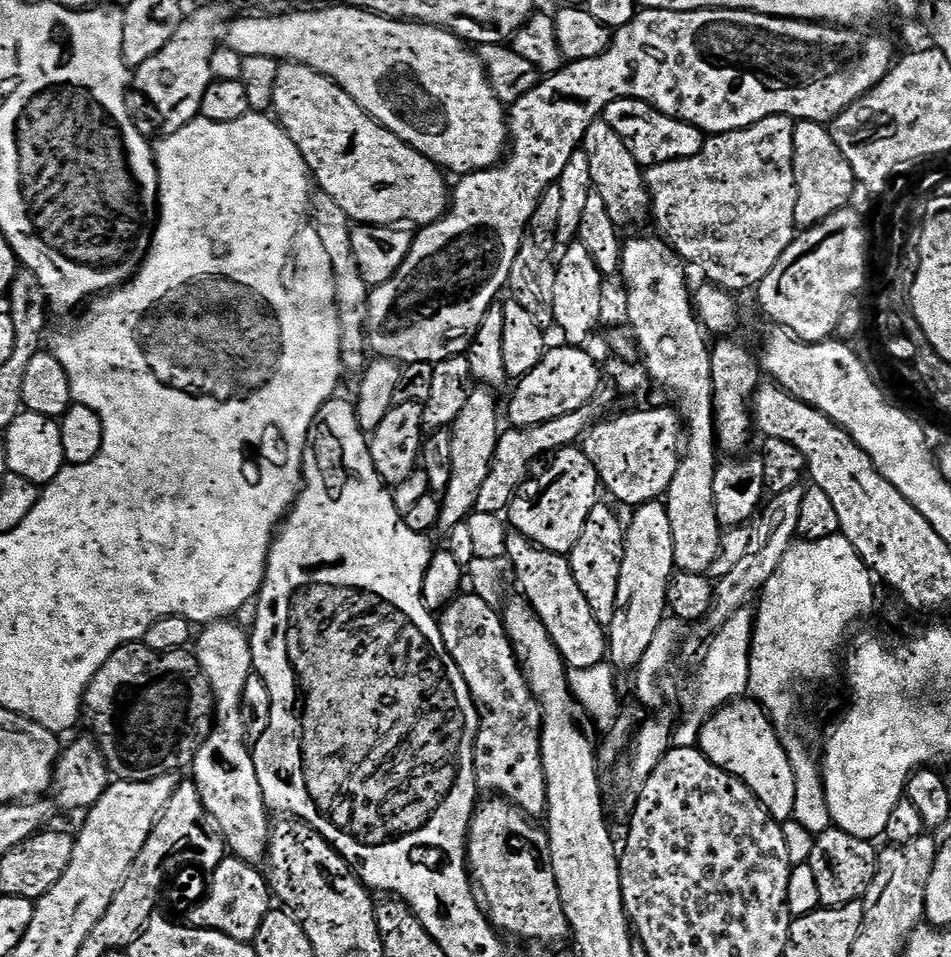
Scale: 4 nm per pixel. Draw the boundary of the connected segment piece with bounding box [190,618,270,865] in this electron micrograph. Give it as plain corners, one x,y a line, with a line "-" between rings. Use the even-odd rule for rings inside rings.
225,618
203,625
194,640
194,655
212,687
216,711
212,733
198,750
190,773
206,810
218,822
227,851
248,864
259,865
268,855
270,809
264,803
262,786
258,786
252,749
242,722
242,690
246,690
246,678
254,674
252,641
245,629
243,632
232,622

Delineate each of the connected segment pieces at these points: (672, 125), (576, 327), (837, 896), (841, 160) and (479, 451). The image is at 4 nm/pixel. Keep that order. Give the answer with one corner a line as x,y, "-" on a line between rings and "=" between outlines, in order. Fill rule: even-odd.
618,98
610,102
610,106
606,106
602,118
610,126
610,130
614,130
614,134
618,134
622,142
626,142
626,150
630,150
630,154
634,154
634,158
645,169
682,158
694,158
694,154
702,150
706,139
705,132
698,126
670,114
662,114
662,110
645,100
=
573,242
563,249
556,264
554,282
554,324
564,335
563,343
568,346
584,346
592,331
600,324
600,311
604,308
605,277
600,275
590,250
579,242
=
835,826
815,837
813,853
810,854
807,864
814,872
818,884
818,898
823,907
837,908
855,900
863,900
870,890
870,882
874,882
878,866
876,846
871,840
854,838
854,834
846,834
846,830
=
809,120
799,121
794,130
794,178
798,190
794,218
800,230
813,228
849,207
853,203
852,195
858,192
854,170
850,170
850,162
846,162
842,150
838,150
831,131
825,125
=
476,386
469,391
466,406
462,406
462,414
452,423
450,429
450,482
442,493
440,505
439,531
450,534
459,524
467,521
476,511
478,494
482,491
482,482
486,482
486,474
490,474
490,462
494,458
494,450
500,441
502,412
496,409
496,396
491,387

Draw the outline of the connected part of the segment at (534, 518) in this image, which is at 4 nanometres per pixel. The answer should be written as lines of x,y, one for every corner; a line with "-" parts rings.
583,447
562,448
551,460
552,465
541,476
533,475
517,490
508,507
506,520
539,548
568,554
578,538
582,538
582,526
586,526
586,518
590,518
590,510
594,510
598,502
599,496
596,495
602,492
602,485

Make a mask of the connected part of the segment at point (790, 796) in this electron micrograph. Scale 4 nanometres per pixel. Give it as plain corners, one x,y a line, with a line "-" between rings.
751,698
735,699
723,707
717,708
704,721
698,747
710,762
714,762
714,766
718,766
722,770
726,770
730,775
740,779
760,799
764,809
775,820
785,822
791,820
794,814
794,770
790,766
785,741
783,739
780,741
780,736
776,733
772,720
773,717
767,712
763,704

